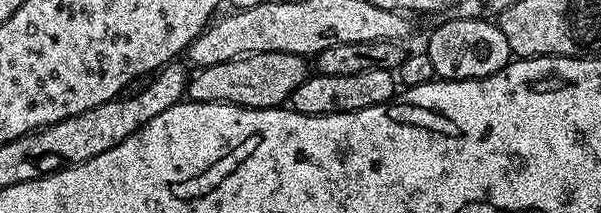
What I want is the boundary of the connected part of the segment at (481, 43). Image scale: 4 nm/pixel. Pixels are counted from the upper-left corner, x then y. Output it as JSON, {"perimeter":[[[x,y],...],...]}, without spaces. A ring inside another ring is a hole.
{"perimeter":[[[454,17],[437,25],[423,52],[435,66],[437,77],[442,81],[477,81],[508,65],[511,60],[507,35],[500,24],[483,17]]]}

